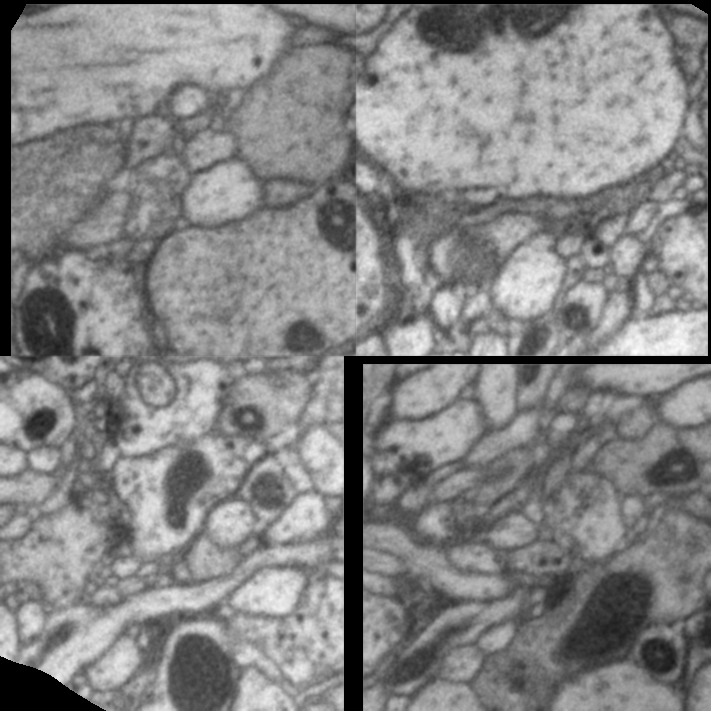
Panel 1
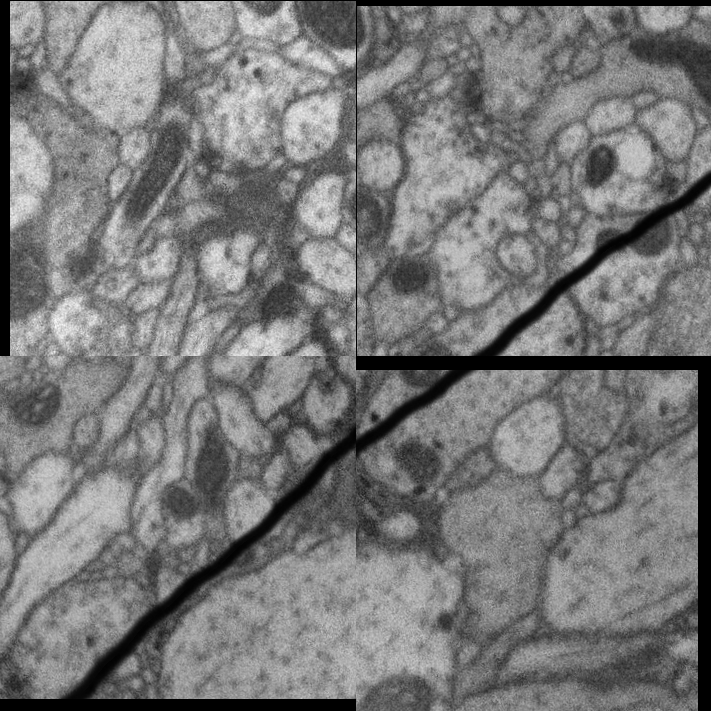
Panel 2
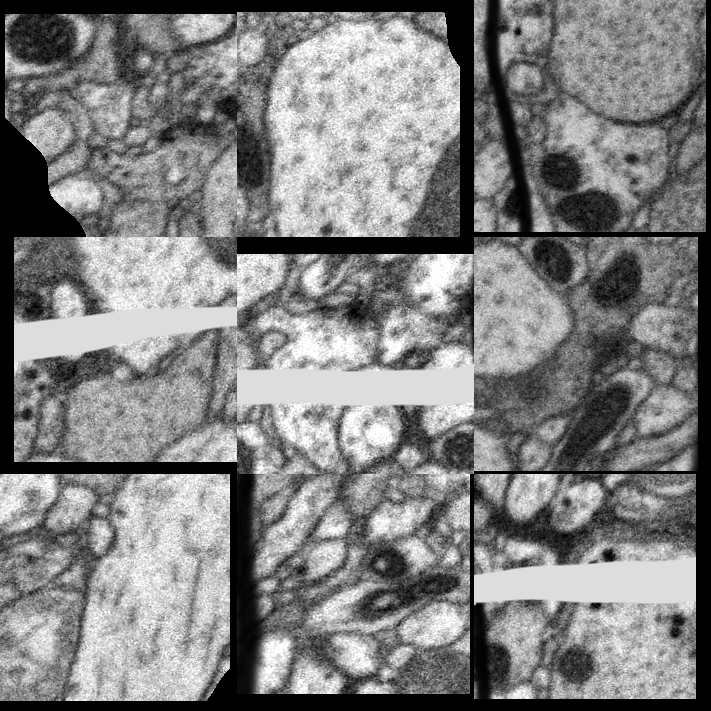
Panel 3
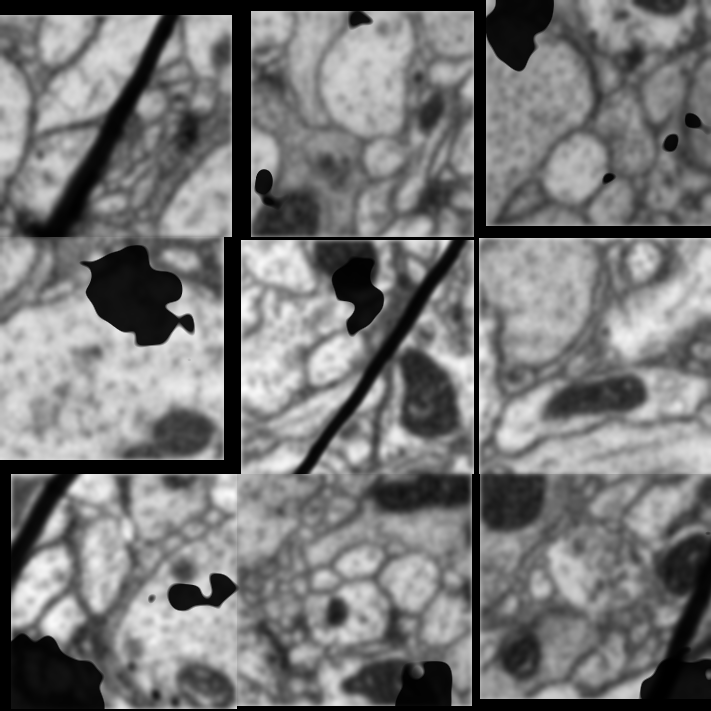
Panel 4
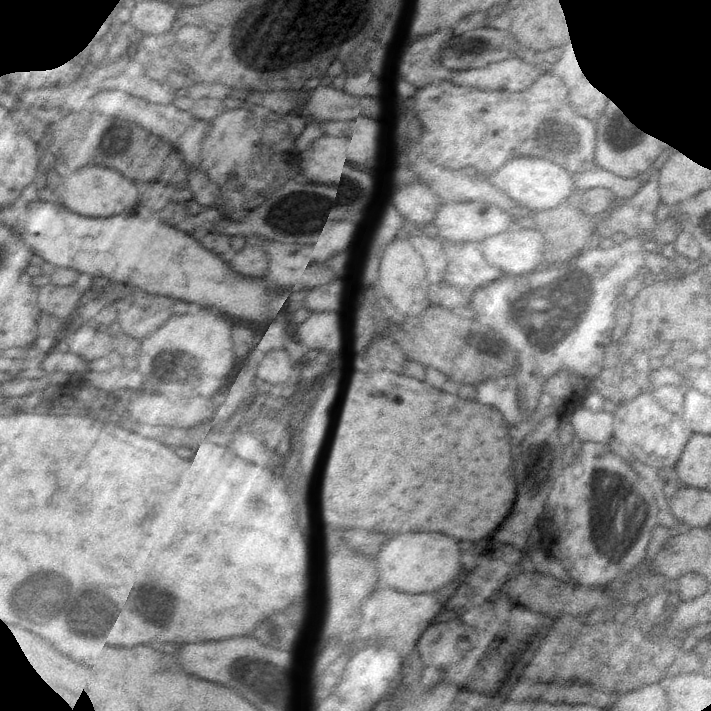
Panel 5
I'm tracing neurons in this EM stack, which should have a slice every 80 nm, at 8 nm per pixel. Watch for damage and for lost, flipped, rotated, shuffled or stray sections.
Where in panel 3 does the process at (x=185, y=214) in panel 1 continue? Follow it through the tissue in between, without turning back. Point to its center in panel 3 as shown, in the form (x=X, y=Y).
(x=26, y=487)

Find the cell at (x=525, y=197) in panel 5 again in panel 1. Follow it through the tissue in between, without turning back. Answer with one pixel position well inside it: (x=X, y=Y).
(x=274, y=591)

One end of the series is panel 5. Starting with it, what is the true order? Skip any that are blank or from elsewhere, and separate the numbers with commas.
5, 4, 1, 2, 3

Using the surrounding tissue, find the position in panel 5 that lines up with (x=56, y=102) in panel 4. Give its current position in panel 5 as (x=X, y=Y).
(x=21, y=215)

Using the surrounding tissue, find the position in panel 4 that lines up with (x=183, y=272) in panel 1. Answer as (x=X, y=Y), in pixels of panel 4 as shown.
(x=562, y=89)

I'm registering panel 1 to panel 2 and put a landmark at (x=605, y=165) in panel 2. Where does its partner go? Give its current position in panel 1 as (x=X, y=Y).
(x=34, y=421)

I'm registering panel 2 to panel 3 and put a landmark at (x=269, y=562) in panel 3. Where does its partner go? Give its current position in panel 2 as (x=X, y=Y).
(x=130, y=409)

